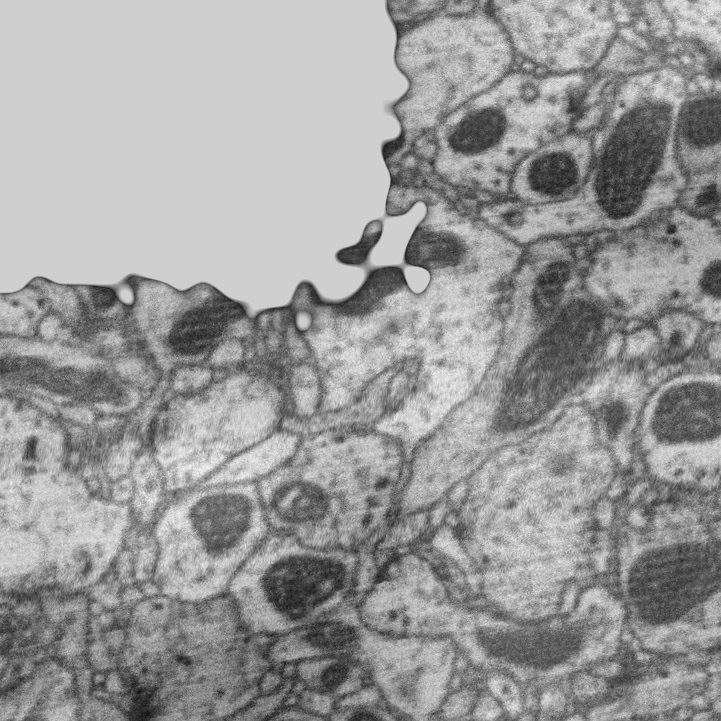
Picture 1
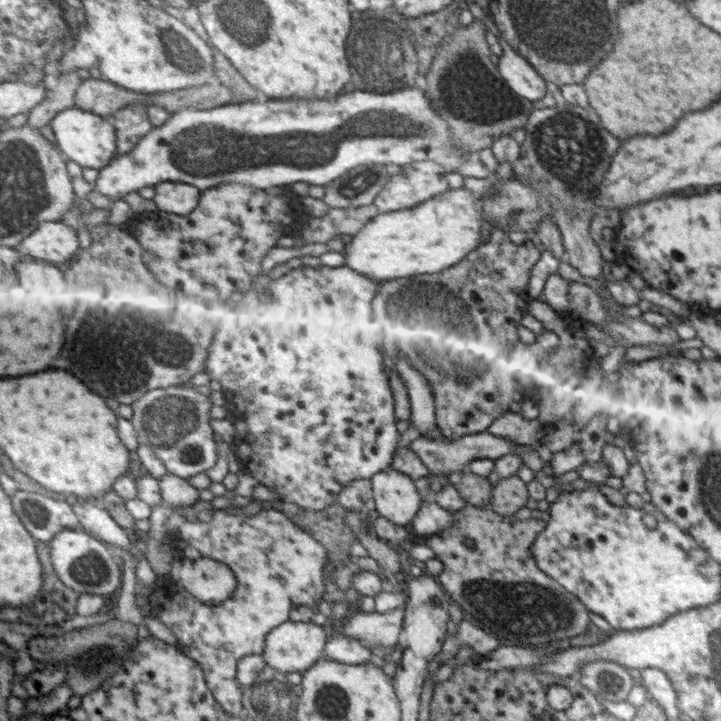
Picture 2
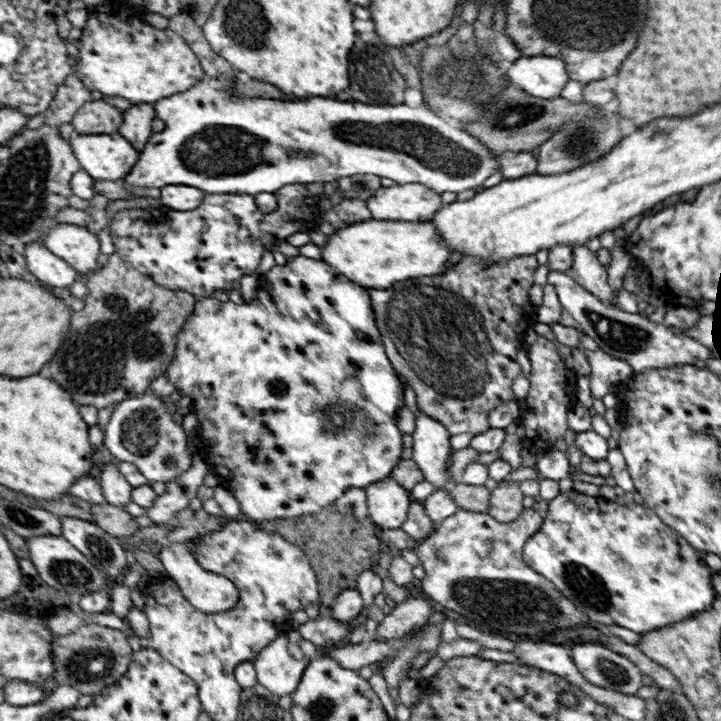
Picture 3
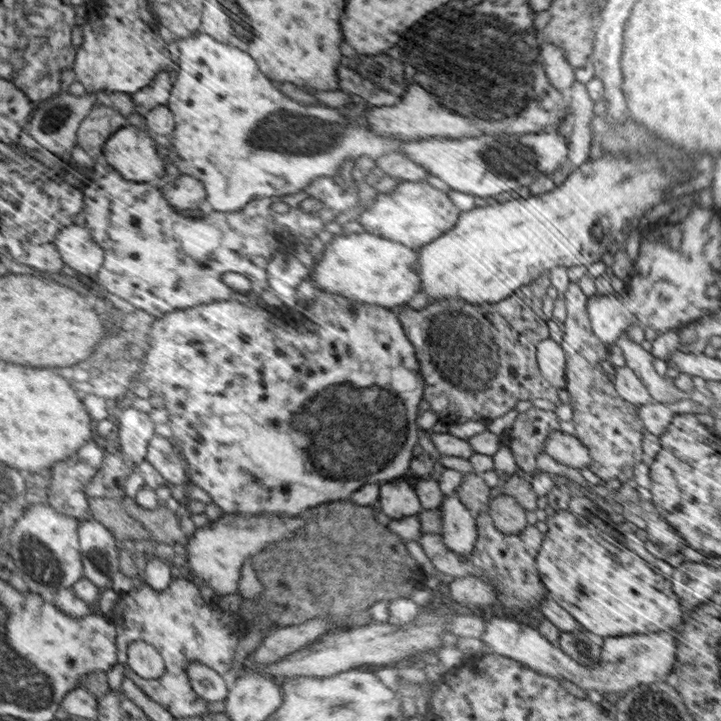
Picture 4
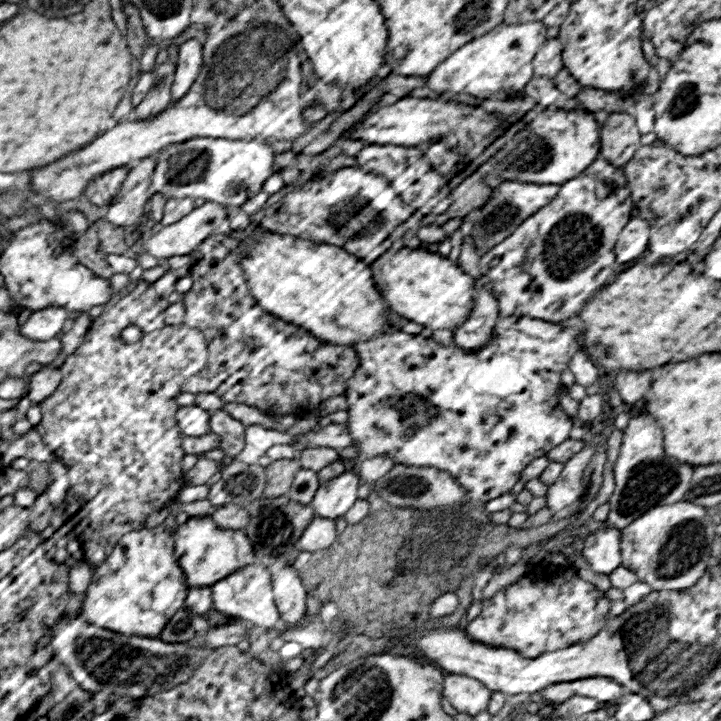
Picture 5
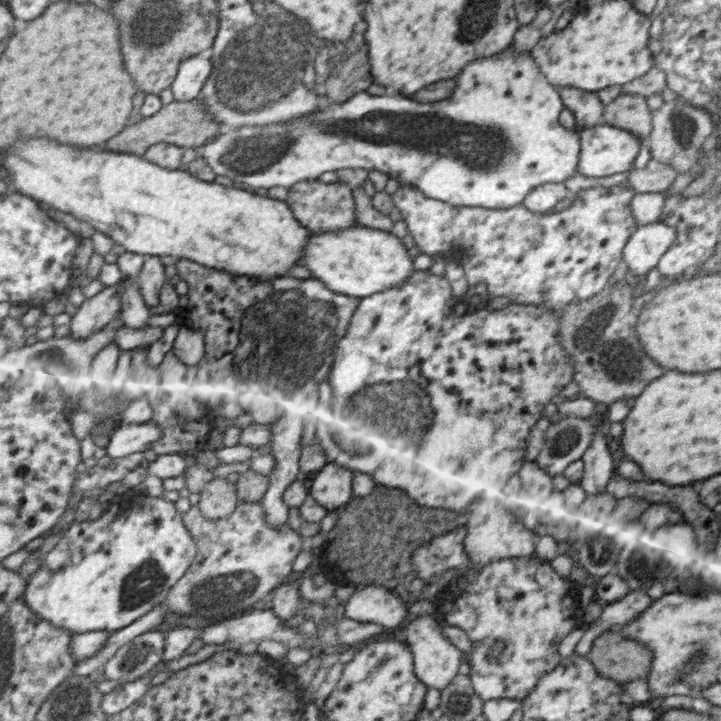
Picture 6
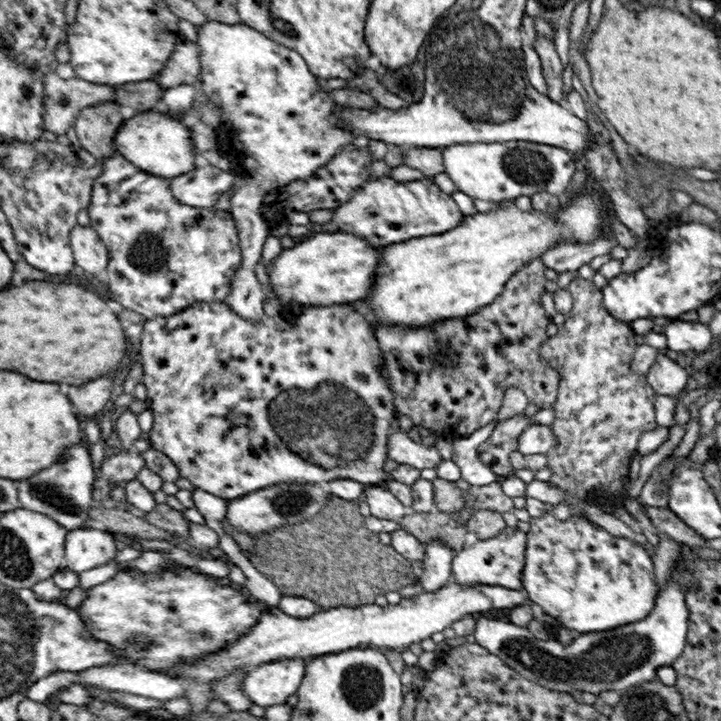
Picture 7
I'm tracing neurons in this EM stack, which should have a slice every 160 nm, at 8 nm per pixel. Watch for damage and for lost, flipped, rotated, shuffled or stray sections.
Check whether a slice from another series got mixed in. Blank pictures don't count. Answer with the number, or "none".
1

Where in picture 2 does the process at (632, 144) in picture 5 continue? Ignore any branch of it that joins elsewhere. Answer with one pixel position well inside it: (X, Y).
(105, 98)

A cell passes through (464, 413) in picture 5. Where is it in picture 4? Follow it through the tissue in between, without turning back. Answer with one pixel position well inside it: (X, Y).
(242, 410)

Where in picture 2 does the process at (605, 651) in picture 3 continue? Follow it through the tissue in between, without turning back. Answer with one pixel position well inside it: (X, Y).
(610, 681)

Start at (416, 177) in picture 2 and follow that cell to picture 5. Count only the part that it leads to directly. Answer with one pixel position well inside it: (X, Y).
(350, 207)

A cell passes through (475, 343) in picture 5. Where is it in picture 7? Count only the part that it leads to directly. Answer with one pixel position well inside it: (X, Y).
(281, 129)

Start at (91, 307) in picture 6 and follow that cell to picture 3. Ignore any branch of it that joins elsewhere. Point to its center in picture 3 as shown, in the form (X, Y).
(585, 269)

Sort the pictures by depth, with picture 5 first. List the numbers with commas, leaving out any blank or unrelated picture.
5, 7, 4, 6, 3, 2

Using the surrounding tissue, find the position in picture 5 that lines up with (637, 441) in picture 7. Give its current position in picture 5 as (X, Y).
(69, 436)

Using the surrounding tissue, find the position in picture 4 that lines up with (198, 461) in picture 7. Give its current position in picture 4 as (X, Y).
(206, 467)

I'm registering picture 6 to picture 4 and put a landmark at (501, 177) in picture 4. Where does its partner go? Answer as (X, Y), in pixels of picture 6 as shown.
(240, 173)

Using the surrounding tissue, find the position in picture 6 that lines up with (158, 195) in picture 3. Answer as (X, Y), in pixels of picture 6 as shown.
(569, 196)

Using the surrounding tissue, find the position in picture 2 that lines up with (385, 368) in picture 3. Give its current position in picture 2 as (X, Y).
(392, 364)

